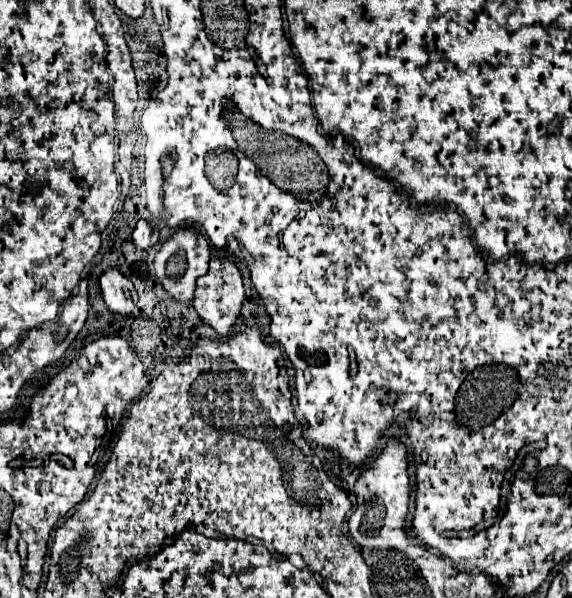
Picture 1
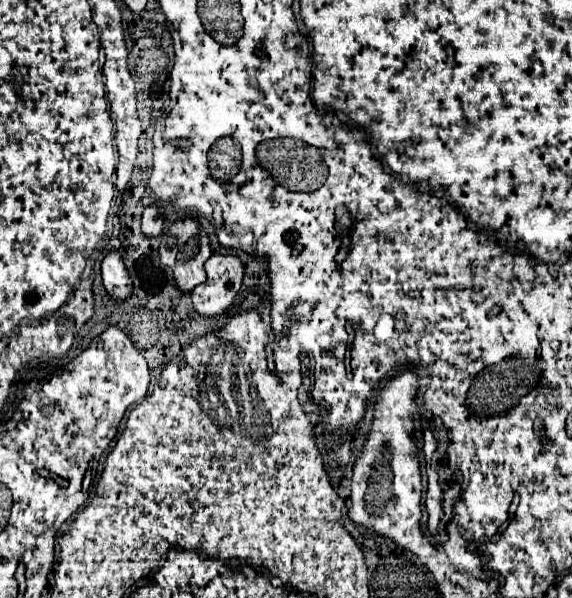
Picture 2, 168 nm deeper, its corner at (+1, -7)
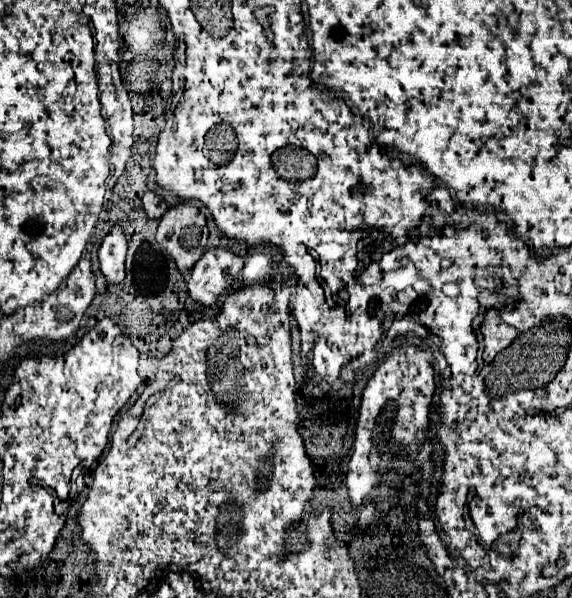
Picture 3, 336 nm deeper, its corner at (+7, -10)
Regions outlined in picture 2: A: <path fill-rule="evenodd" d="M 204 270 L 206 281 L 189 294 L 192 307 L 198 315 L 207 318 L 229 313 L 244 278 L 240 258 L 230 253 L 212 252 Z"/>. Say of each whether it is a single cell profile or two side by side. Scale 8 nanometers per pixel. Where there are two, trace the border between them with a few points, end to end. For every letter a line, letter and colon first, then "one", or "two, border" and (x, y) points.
A: one

